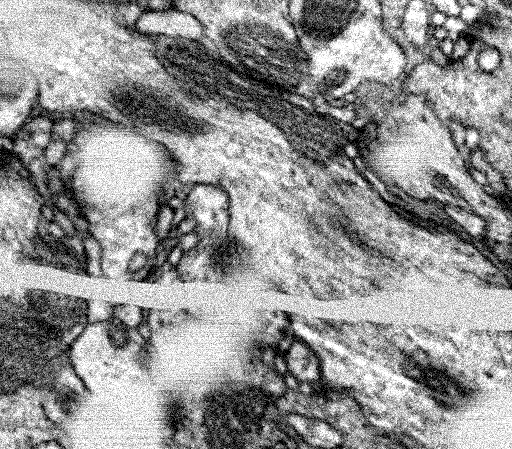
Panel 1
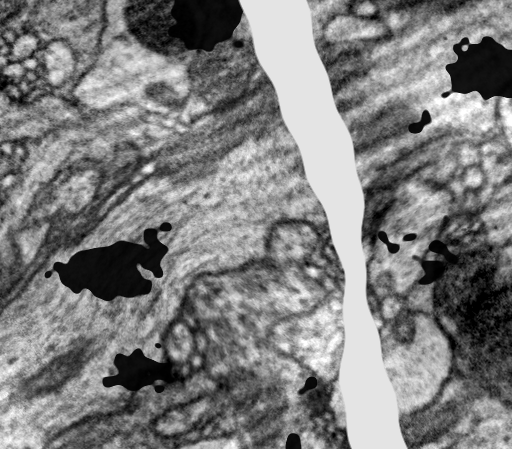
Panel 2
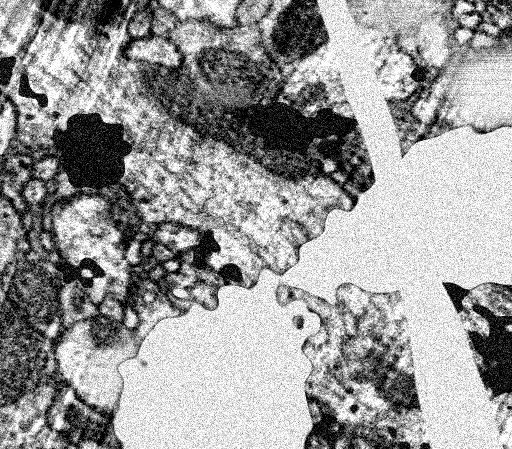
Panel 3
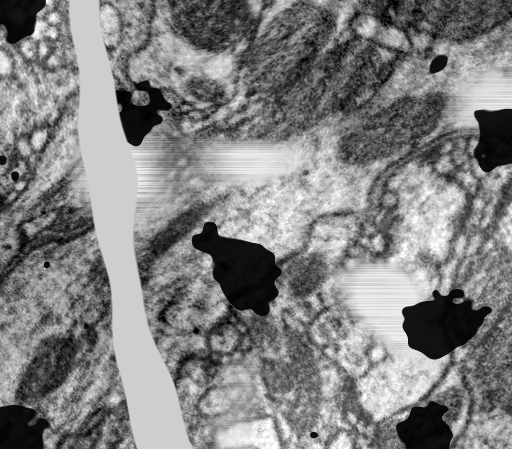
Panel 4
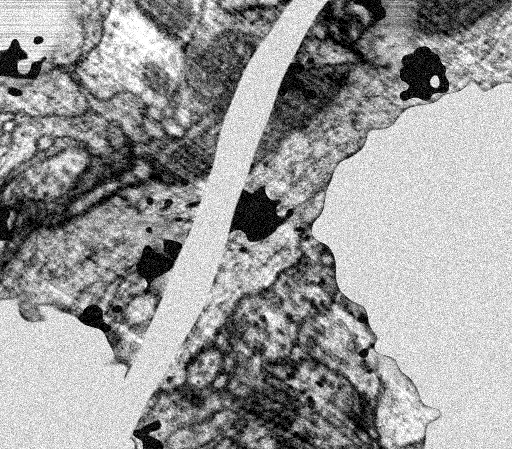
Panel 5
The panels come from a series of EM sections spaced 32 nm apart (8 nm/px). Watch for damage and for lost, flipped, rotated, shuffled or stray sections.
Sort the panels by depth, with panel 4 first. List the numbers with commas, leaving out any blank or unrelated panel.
4, 1, 2, 3, 5

